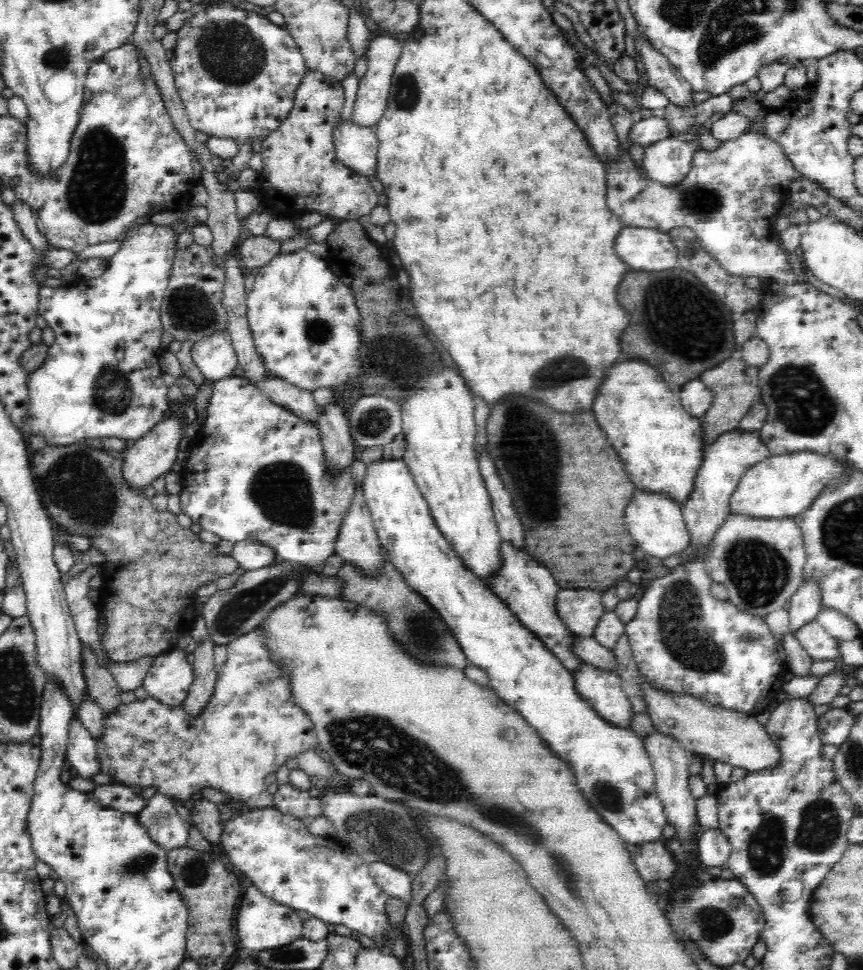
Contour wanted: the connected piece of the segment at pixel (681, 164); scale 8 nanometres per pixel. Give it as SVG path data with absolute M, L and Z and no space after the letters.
M666 137L644 149L642 168L652 181L673 187L689 173L694 155L694 147L688 141Z

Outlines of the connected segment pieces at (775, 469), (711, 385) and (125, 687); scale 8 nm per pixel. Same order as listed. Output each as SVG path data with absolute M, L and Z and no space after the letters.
M812 451L770 455L749 468L736 484L730 496L730 515L750 515L762 519L796 518L822 495L823 489L838 480L847 464L832 456Z
M727 358L718 366L704 371L699 376L702 382L712 391L713 400L708 411L700 416L702 426L702 440L704 448L708 448L720 434L734 428L739 428L740 421L744 414L757 401L761 400L761 388L759 387L759 368L747 365L742 358Z
M103 644L102 653L104 653L104 666L113 674L115 681L117 682L119 690L124 692L135 691L139 686L143 686L143 680L146 673L153 666L156 656L142 656L138 660L130 660L130 662L112 662L105 652Z

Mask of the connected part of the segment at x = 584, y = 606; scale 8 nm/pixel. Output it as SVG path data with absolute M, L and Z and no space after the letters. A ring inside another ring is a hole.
M560 589L555 610L565 627L580 639L592 637L607 612L601 593L593 589Z

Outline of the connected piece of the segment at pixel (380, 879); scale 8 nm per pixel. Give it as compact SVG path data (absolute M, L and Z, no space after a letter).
M369 863L369 874L376 882L376 885L389 897L400 897L410 904L412 894L412 878L406 872L393 868L388 863Z

